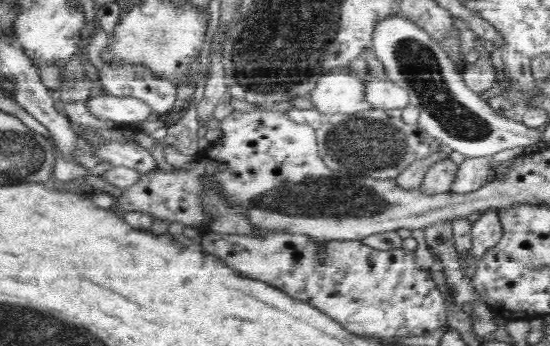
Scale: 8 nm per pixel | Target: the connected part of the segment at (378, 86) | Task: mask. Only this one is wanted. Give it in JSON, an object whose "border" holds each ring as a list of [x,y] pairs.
{"border":[[[370,74],[368,100],[374,107],[384,109],[404,109],[410,106],[409,95],[397,83],[390,79],[376,79]]]}

